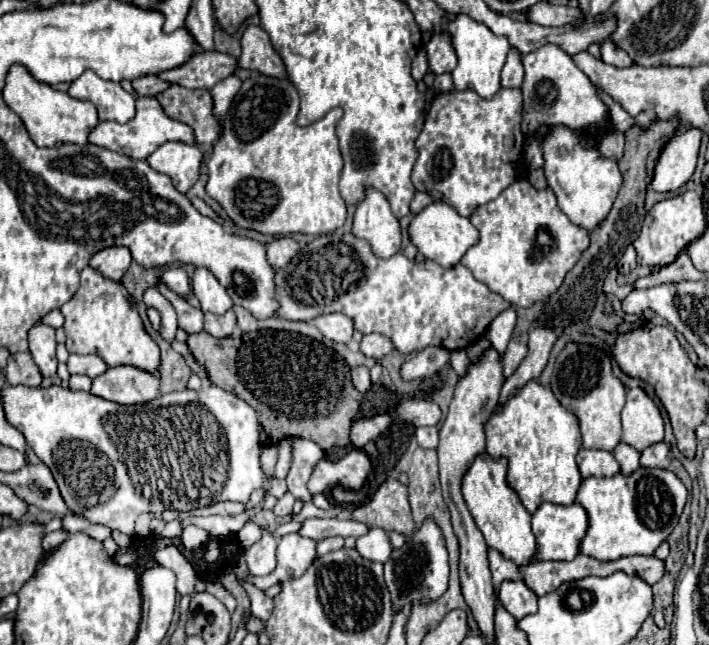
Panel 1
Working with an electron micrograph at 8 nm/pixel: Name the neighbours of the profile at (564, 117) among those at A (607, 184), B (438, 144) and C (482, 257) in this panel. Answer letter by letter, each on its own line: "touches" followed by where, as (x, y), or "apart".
A: touches (579, 127)
B: touches (521, 113)
C: apart

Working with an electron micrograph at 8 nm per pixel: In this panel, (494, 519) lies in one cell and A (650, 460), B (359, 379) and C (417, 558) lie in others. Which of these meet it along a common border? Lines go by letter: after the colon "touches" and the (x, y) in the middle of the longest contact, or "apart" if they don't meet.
A: apart
B: apart
C: apart

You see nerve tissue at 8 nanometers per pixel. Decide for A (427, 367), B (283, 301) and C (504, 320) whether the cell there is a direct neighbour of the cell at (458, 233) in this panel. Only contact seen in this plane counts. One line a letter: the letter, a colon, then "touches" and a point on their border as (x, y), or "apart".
A: apart
B: touches (439, 263)
C: apart

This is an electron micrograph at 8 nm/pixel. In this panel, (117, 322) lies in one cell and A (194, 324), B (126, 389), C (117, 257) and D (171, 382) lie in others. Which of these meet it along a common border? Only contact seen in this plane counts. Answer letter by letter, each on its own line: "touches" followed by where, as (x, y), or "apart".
A: apart
B: touches (135, 367)
C: touches (103, 275)
D: touches (155, 342)

